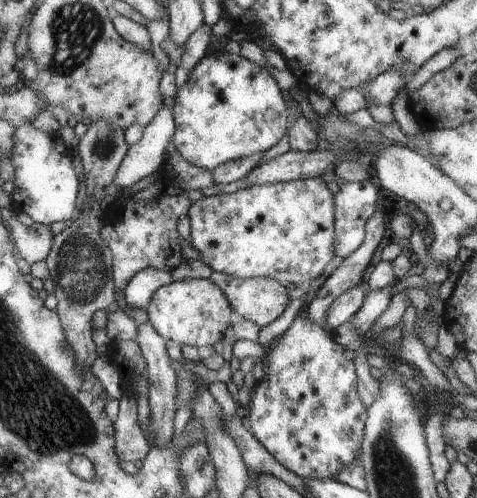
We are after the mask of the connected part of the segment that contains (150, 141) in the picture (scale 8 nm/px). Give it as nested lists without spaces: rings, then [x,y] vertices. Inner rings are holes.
[[[163,105],[145,127],[141,140],[128,148],[114,183],[122,189],[128,188],[157,172],[175,129],[174,107]]]

